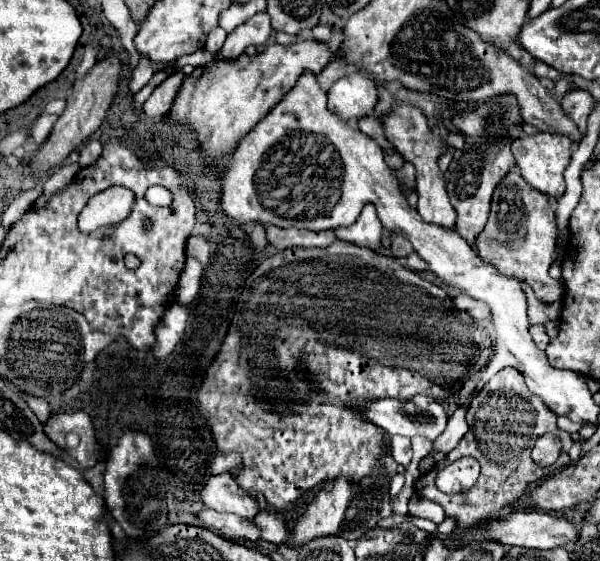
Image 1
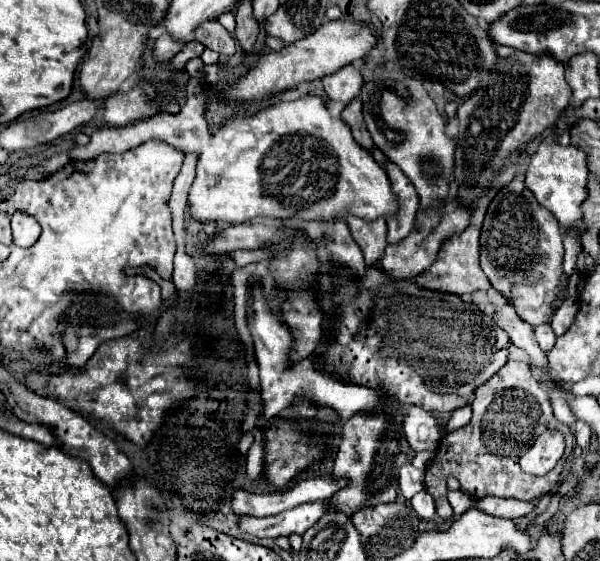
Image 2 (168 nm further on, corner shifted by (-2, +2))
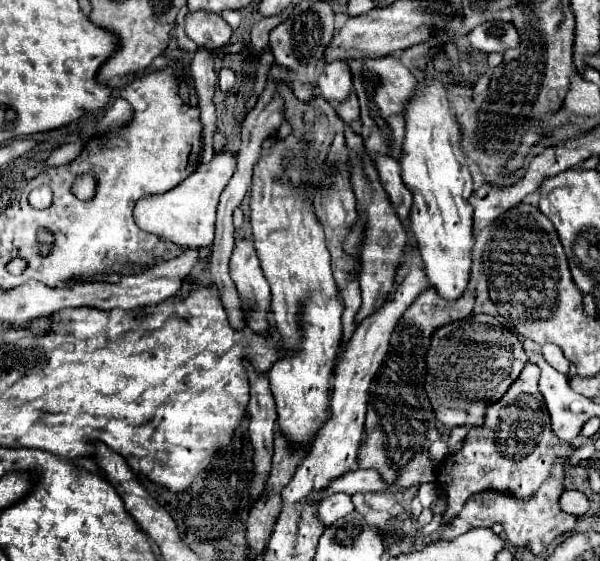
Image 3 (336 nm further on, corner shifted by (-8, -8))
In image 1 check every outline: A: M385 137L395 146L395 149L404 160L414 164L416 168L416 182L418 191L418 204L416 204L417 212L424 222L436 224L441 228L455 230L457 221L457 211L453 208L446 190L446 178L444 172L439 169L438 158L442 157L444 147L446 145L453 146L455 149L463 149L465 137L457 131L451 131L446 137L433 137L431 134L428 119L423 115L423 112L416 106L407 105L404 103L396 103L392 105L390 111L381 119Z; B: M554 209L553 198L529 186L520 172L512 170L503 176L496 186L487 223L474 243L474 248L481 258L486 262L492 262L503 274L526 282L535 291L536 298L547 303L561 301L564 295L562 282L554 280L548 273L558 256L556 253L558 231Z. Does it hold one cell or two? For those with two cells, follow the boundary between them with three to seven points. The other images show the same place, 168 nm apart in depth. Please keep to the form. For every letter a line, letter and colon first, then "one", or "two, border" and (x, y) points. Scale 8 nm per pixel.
A: one
B: one

